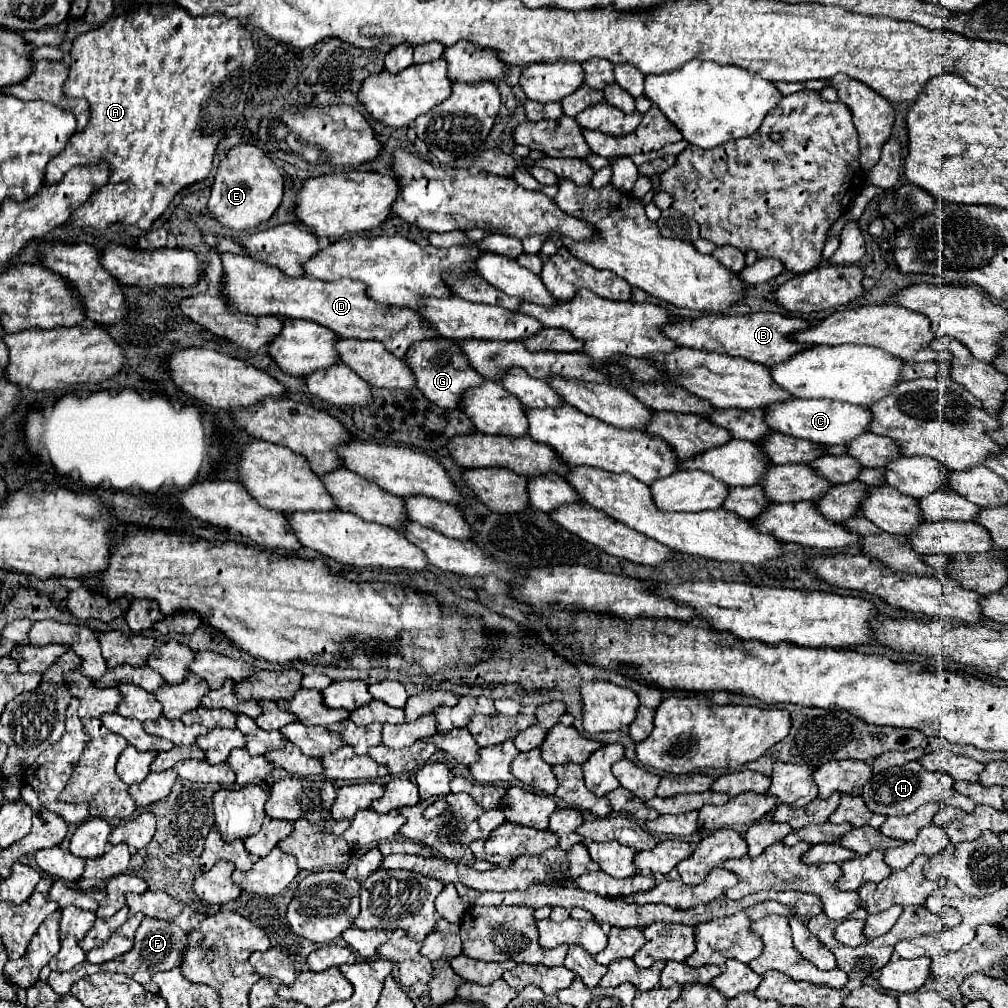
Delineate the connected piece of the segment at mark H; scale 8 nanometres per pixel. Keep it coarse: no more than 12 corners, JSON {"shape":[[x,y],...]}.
{"shape":[[920,762],[882,770],[862,798],[882,816],[912,814],[926,802],[976,806],[948,774]]}

